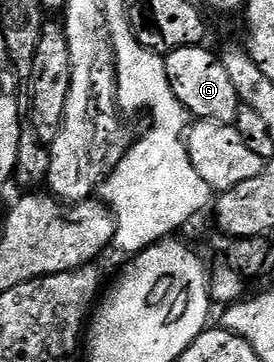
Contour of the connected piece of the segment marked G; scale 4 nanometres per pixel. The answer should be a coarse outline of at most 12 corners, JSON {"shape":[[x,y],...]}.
{"shape":[[201,45],[164,58],[171,91],[194,118],[232,122],[237,92]]}

